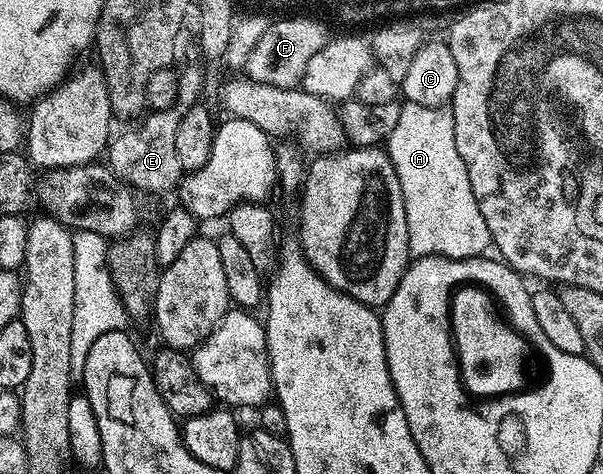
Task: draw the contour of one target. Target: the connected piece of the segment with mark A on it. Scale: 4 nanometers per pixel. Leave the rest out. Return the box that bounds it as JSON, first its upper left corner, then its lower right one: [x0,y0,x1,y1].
[384,101,491,258]

